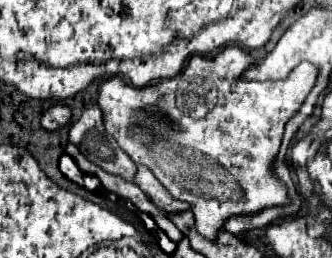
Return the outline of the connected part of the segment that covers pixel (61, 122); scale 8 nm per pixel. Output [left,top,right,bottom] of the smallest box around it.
[42,104,72,130]

